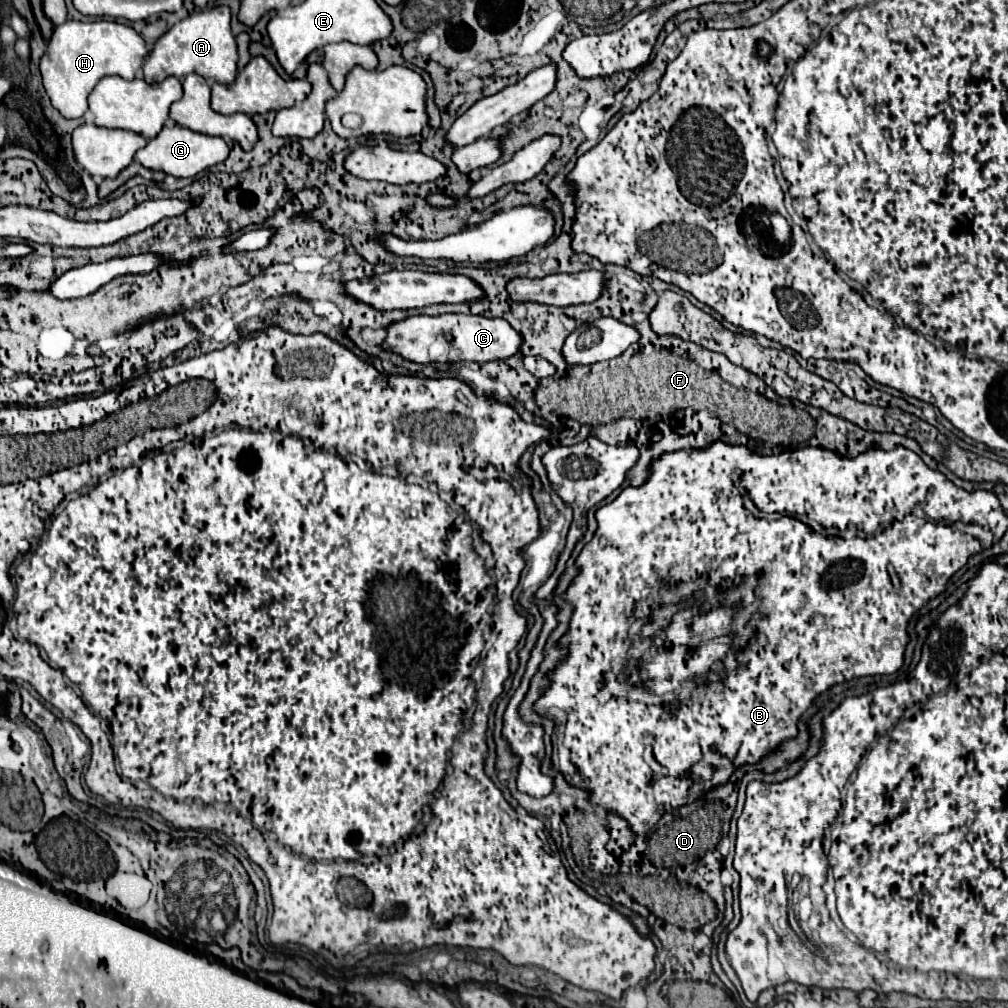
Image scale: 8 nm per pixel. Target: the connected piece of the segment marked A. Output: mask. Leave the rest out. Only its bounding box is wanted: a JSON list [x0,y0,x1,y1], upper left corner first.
[142,6,238,84]

